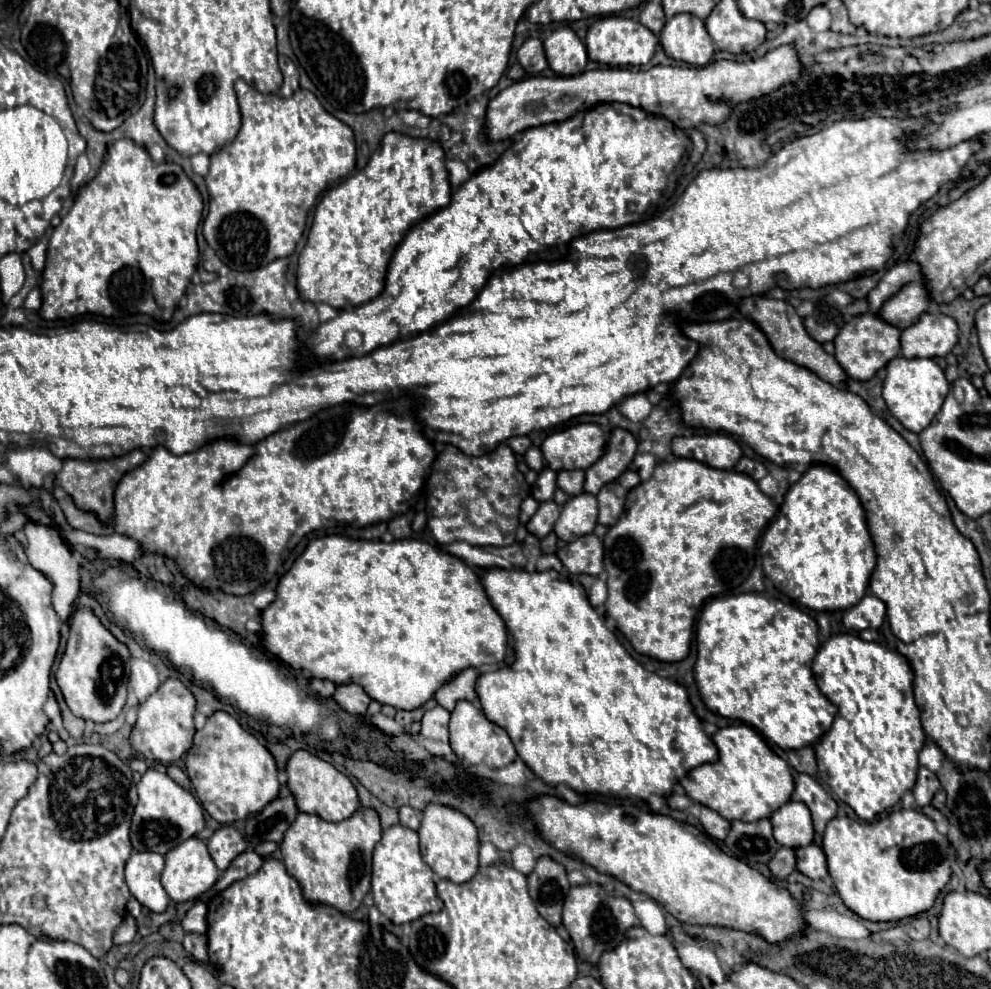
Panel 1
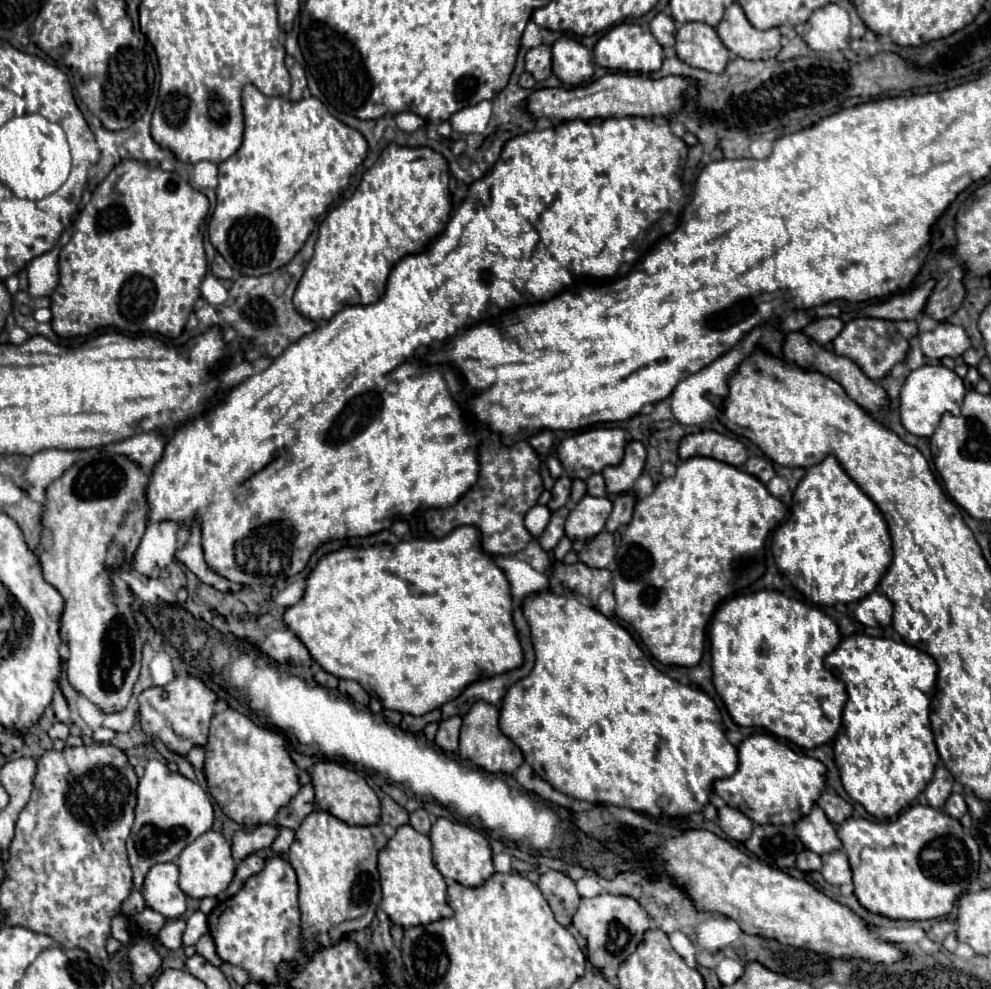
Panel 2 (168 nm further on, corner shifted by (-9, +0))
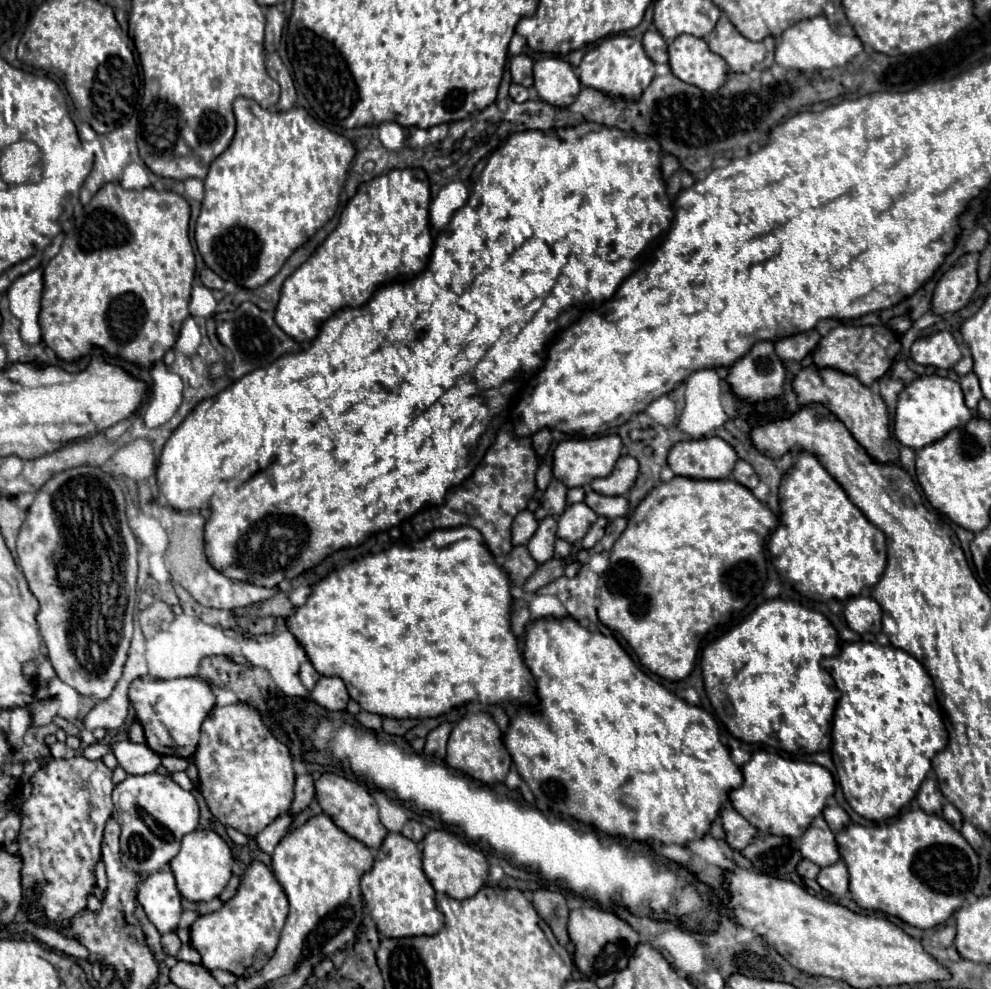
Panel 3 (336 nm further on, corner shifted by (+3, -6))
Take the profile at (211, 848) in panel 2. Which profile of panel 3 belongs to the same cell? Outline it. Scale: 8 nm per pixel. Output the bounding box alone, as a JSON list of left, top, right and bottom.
[170,830,232,902]

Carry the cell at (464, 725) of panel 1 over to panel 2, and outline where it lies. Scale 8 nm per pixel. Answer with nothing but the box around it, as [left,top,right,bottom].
[460,700,524,774]

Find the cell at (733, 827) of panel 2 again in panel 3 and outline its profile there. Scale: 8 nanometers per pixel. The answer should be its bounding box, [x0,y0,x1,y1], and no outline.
[722,808,758,850]

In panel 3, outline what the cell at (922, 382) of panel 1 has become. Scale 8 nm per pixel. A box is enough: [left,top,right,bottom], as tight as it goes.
[894,376,974,450]

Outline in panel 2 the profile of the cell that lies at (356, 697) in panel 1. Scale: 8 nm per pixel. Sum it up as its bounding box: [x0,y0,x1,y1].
[338,680,370,706]

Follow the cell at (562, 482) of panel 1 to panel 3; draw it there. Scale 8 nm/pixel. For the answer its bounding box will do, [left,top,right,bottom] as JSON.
[584,492,628,520]

